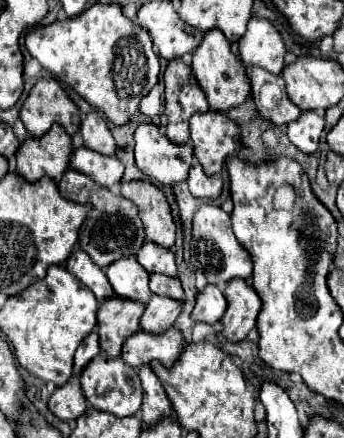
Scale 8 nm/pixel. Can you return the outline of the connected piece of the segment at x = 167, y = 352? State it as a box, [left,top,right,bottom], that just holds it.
[122,329,186,367]

